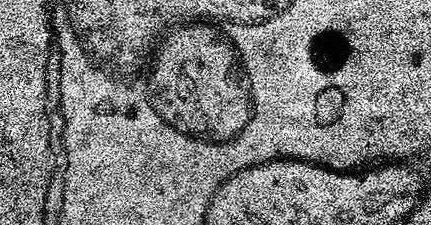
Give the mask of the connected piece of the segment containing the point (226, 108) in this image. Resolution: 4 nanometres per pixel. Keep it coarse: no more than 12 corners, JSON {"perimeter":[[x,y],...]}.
{"perimeter":[[212,24],[159,43],[165,124],[227,144],[250,124],[235,45]]}

